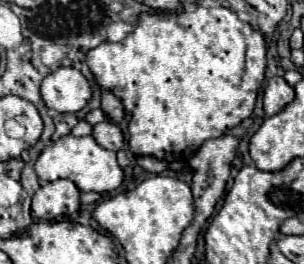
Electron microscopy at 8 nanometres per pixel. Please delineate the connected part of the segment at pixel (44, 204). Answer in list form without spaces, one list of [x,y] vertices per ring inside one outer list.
[[[70,180],[48,182],[32,198],[34,220],[54,220],[58,216],[74,217],[79,211],[80,190],[76,190],[76,184],[72,184]]]

